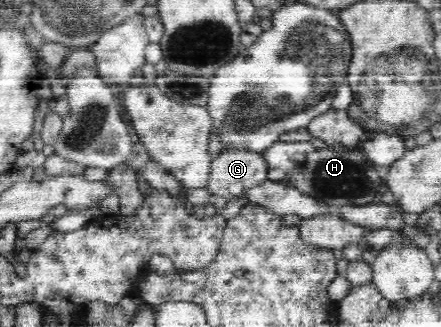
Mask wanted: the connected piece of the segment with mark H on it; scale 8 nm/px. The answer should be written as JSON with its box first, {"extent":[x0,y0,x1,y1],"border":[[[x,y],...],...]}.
{"extent":[263,141,390,207],"border":[[[277,141],[263,151],[267,160],[269,171],[268,180],[289,186],[300,194],[329,207],[363,207],[364,205],[379,202],[381,192],[385,190],[390,166],[377,165],[369,159],[366,151],[360,144],[343,145],[333,143],[322,149],[316,149],[309,141]]]}

